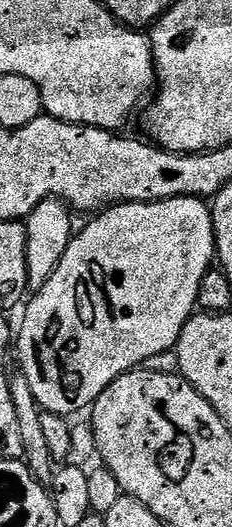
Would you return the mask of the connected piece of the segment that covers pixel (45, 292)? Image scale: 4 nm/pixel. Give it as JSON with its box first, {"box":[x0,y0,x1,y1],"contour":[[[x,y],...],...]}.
{"box":[17,197,216,417],"contour":[[[173,197],[156,203],[117,203],[88,219],[91,220],[83,228],[80,226],[72,235],[71,244],[65,250],[60,264],[53,270],[53,275],[45,281],[45,285],[42,285],[26,300],[25,306],[22,308],[22,310],[24,309],[23,324],[17,327],[18,370],[25,377],[25,381],[29,381],[29,389],[33,389],[33,397],[39,403],[40,408],[64,417],[72,417],[71,415],[77,414],[78,411],[86,412],[95,402],[96,397],[114,379],[119,379],[128,371],[142,368],[143,363],[149,357],[178,348],[181,329],[185,329],[185,325],[192,315],[196,314],[199,305],[197,293],[201,289],[201,281],[205,277],[205,273],[212,270],[213,264],[216,262],[211,208],[204,200],[197,197]]]}

